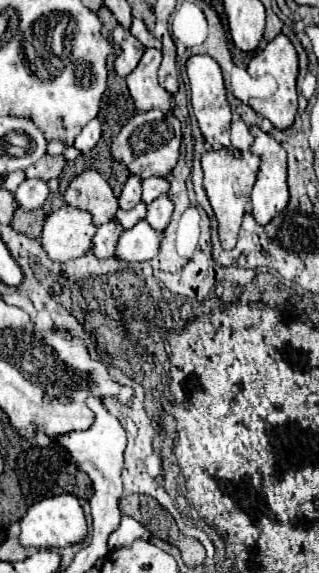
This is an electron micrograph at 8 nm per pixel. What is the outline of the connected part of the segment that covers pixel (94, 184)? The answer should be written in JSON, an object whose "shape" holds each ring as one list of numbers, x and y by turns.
{"shape":[[86,170,76,176,70,182,64,200,74,208,88,210,92,214,94,226,114,220,114,214,118,210,118,200,112,188,96,170]]}

